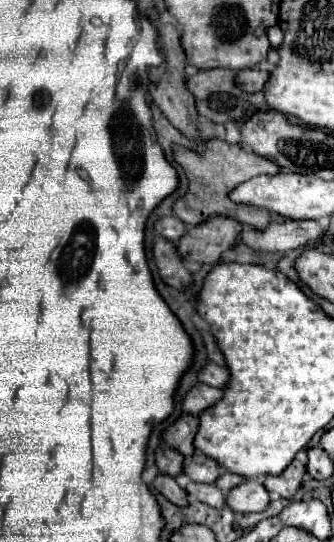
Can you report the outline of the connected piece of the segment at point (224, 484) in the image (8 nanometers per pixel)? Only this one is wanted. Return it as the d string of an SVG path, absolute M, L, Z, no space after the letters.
M225 472L225 474L221 474L221 478L215 482L221 490L223 490L223 494L227 494L231 488L235 488L235 486L239 486L243 482L243 476L239 476L239 474L233 474L233 472Z

